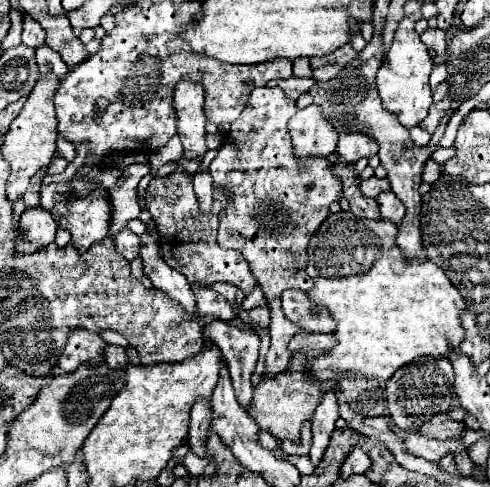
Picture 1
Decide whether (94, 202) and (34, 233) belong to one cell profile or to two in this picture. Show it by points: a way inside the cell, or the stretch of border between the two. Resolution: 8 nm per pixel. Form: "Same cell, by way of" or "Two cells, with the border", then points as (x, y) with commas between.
Two cells, with the border (40, 206), (43, 207), (43, 209), (47, 209), (47, 211), (51, 213), (51, 215), (55, 218), (58, 228)

